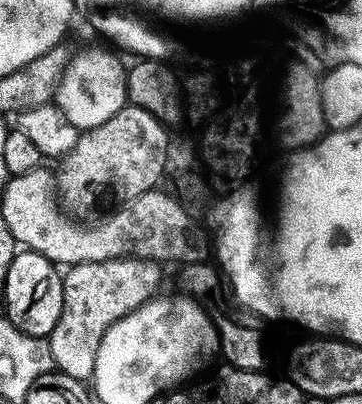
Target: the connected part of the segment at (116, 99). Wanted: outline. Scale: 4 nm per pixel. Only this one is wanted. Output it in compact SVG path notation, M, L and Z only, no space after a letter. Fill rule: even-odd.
M89 47L78 55L74 54L66 64L55 92L55 106L66 121L78 129L103 125L103 121L116 116L121 106L126 106L125 77L120 61L111 52Z

